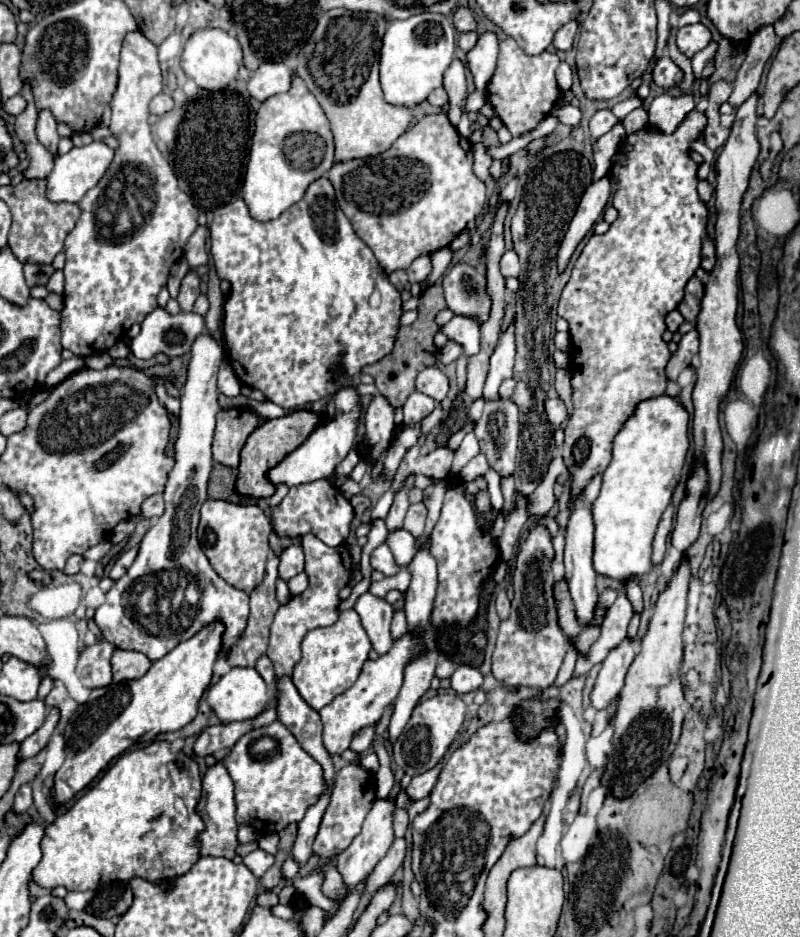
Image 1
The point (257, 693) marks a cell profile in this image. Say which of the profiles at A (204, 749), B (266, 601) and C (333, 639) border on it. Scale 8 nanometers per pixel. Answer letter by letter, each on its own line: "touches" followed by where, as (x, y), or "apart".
A: touches (249, 718)
B: touches (236, 666)
C: apart

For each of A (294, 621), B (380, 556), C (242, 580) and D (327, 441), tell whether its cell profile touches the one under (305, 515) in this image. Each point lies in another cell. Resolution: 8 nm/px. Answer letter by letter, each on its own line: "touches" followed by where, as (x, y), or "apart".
A: touches (321, 540)
B: apart
C: touches (272, 523)
D: touches (310, 481)

